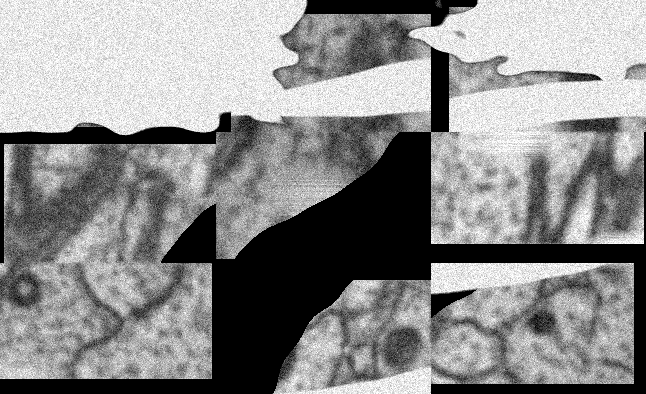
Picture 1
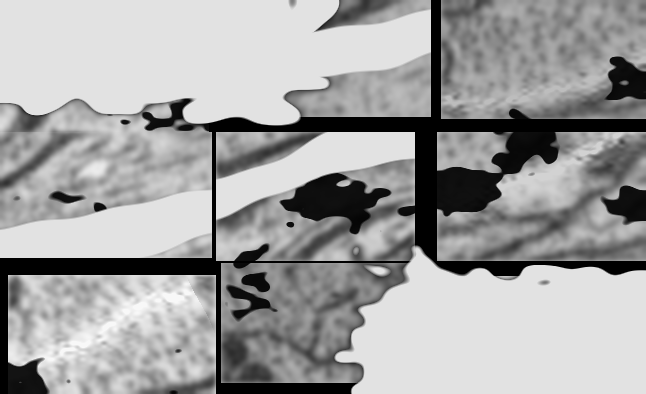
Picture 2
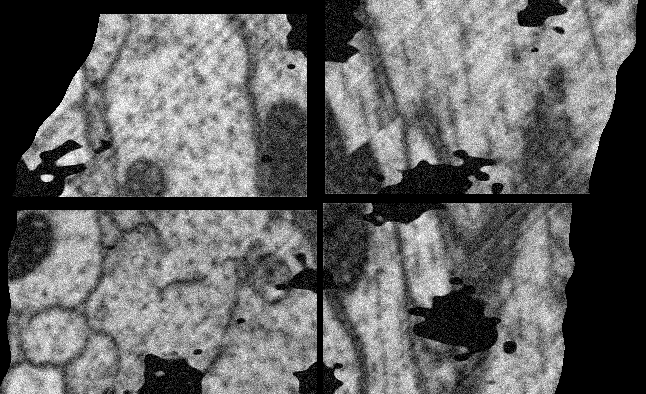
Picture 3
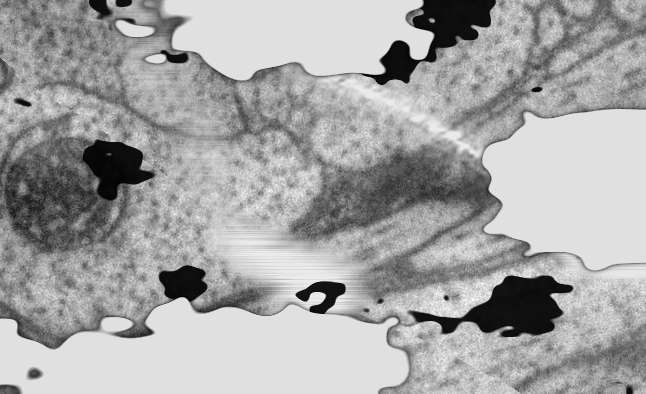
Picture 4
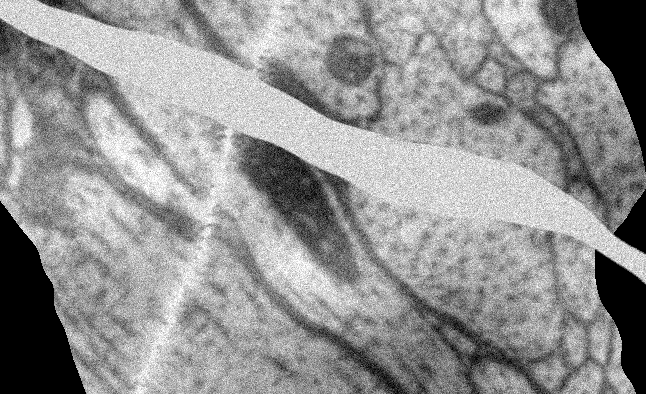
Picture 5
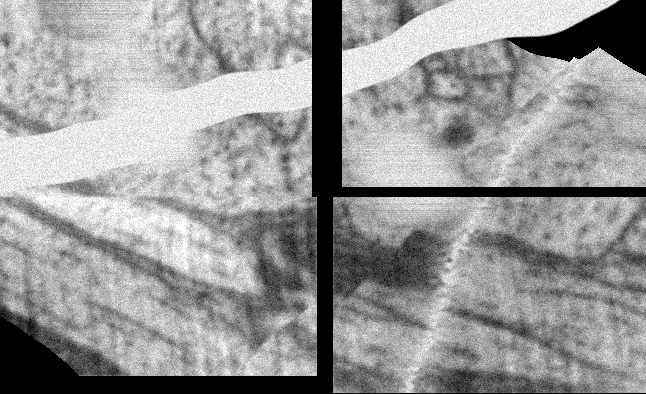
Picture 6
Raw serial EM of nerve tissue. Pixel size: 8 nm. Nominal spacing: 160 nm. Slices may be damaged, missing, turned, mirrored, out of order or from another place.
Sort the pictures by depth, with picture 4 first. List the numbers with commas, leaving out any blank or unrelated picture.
4, 6, 1, 3, 5, 2

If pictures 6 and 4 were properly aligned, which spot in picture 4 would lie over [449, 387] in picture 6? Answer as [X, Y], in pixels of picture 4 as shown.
[502, 268]

